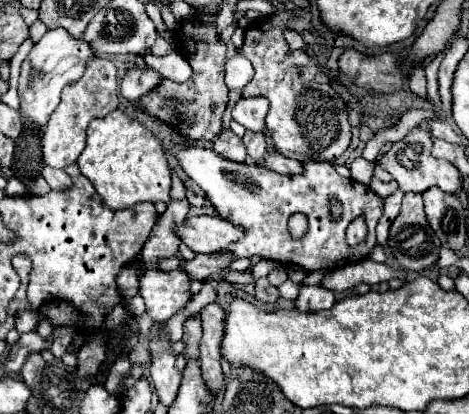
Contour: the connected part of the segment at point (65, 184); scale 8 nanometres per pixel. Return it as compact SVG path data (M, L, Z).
M44 166L42 176L52 190L68 190L72 186L72 178L64 170L54 170L50 166Z

